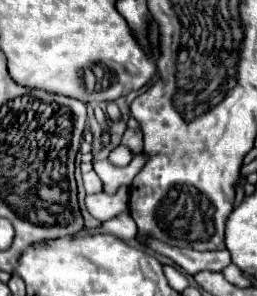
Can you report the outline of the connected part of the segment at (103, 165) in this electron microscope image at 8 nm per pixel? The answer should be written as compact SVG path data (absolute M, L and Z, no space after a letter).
M140 153L140 155L134 155L132 163L126 165L126 167L116 167L108 159L94 161L94 171L102 179L106 193L116 193L116 189L120 185L130 185L132 183L130 179L136 177L136 173L140 171L142 165L144 165L144 155Z

